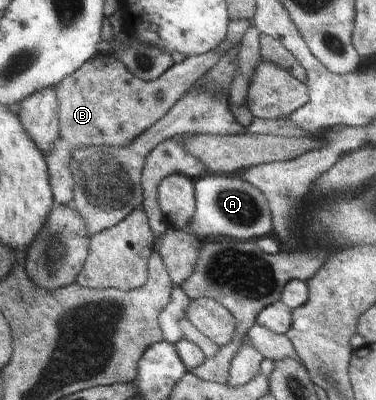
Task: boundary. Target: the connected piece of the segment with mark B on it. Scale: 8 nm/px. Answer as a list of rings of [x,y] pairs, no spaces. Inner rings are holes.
[[[230,20],[226,38],[215,50],[186,57],[151,81],[135,77],[121,60],[113,56],[95,54],[54,87],[59,102],[60,137],[71,147],[71,151],[84,145],[127,145],[155,125],[208,73],[225,52],[233,46],[239,46],[249,25],[252,25],[250,20]]]

